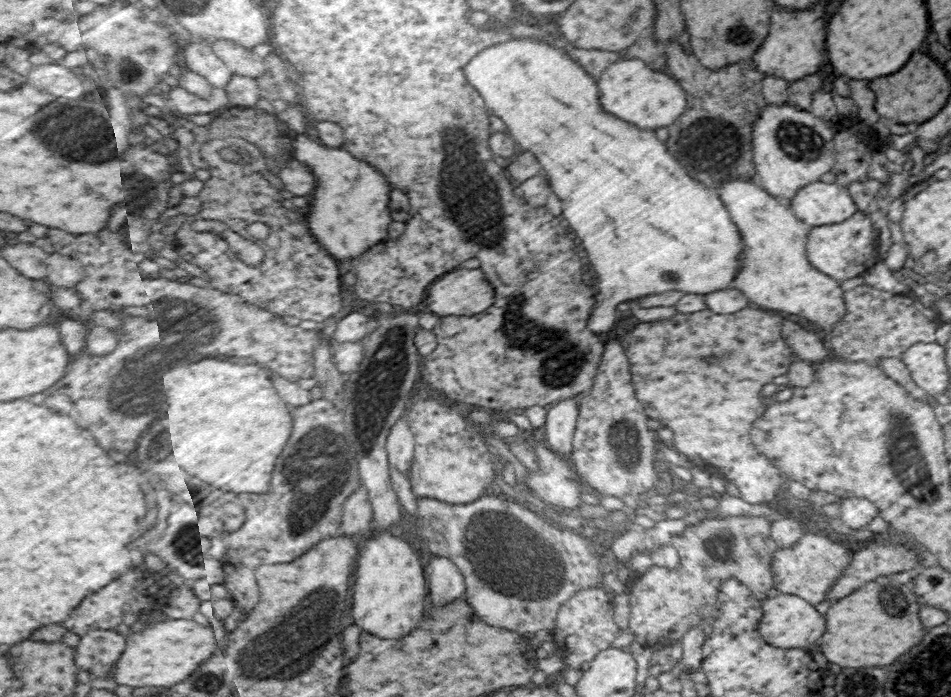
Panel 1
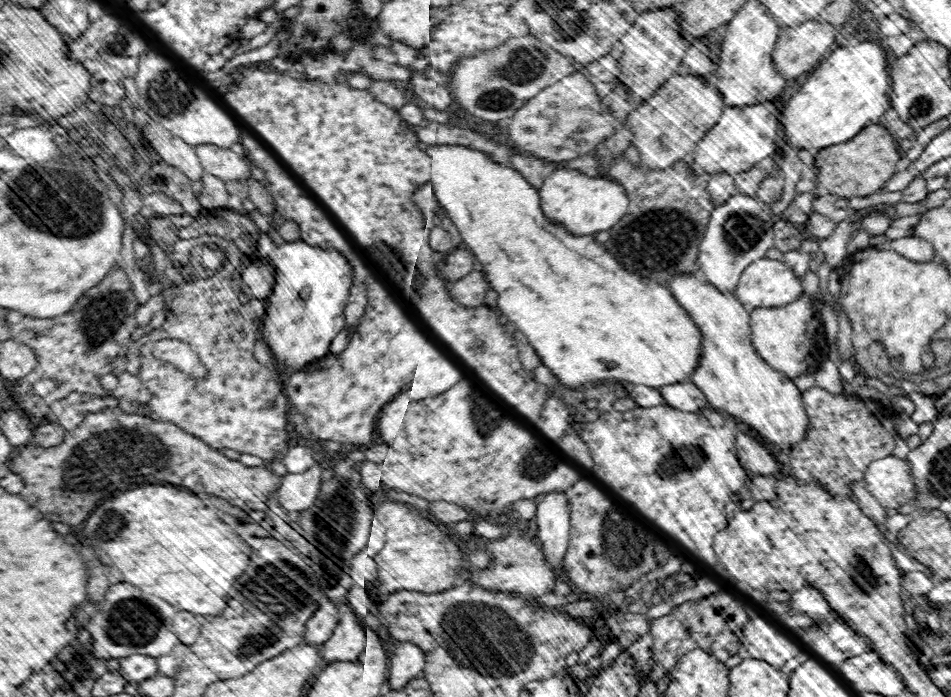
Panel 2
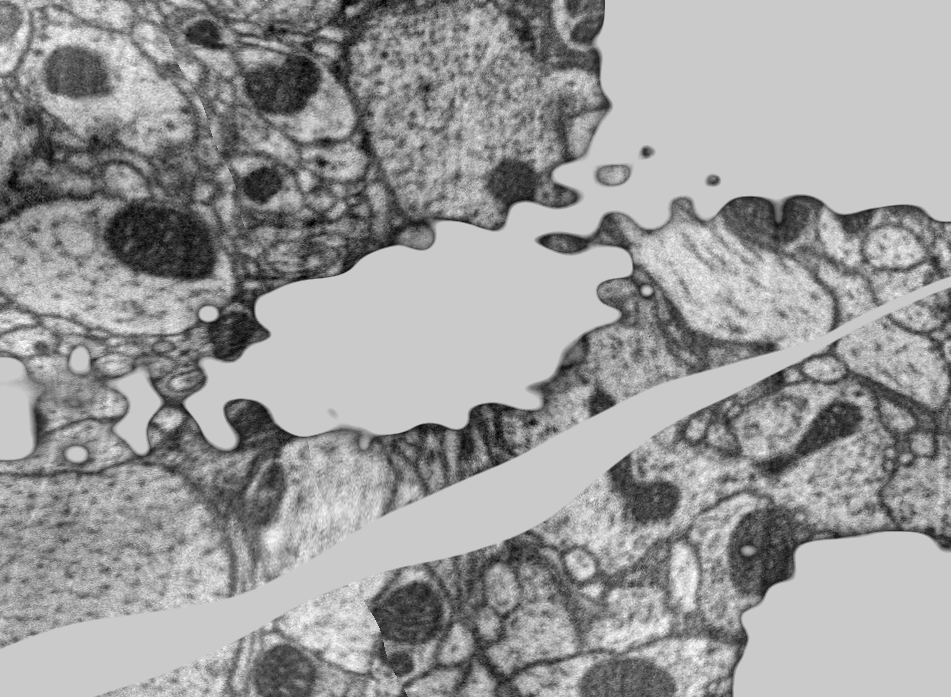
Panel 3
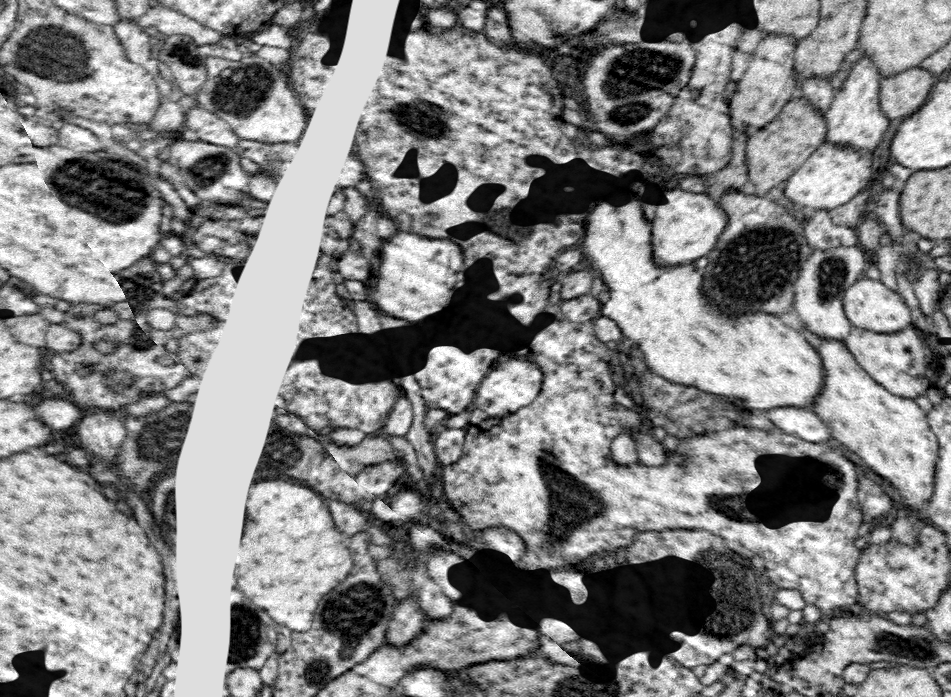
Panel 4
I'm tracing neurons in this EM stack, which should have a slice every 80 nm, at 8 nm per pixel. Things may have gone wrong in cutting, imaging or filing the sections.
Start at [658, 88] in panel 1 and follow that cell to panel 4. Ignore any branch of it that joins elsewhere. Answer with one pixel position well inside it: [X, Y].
[684, 229]

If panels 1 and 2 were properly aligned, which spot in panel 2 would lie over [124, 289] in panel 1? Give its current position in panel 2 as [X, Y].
[76, 375]

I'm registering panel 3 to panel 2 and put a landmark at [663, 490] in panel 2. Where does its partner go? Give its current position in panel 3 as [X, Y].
[816, 458]

